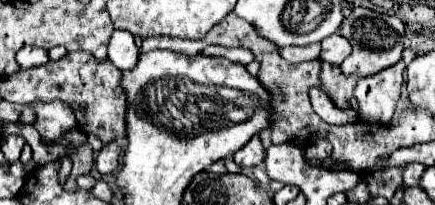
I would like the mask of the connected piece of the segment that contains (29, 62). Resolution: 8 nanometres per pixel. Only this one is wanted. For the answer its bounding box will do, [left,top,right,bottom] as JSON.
[17,47,49,67]

